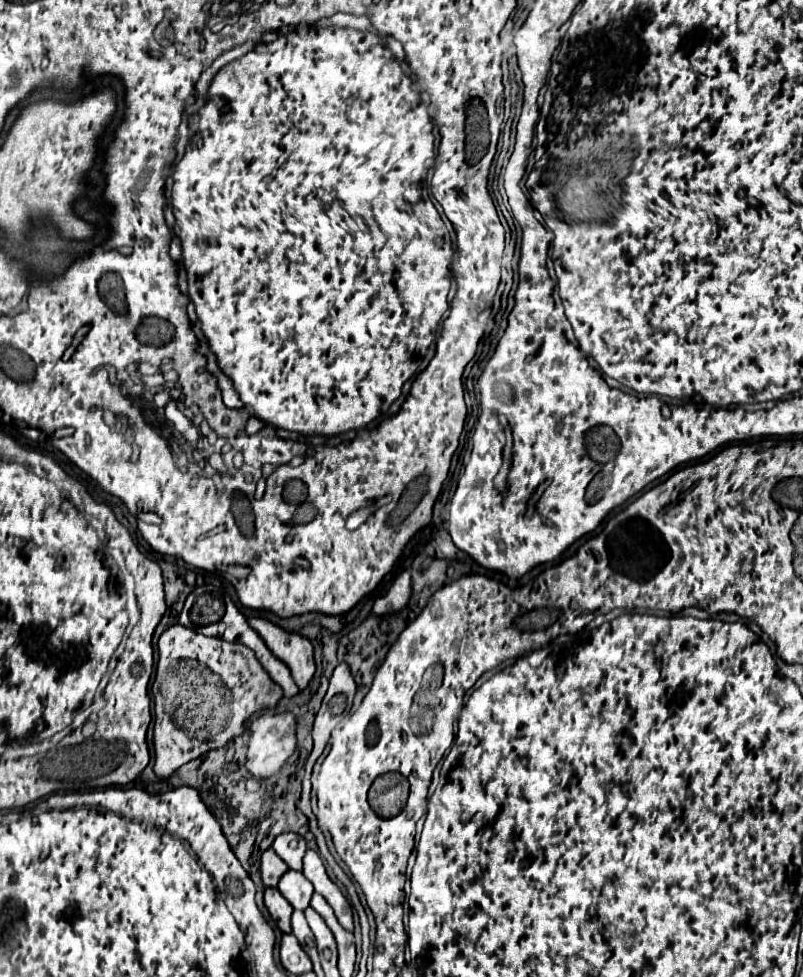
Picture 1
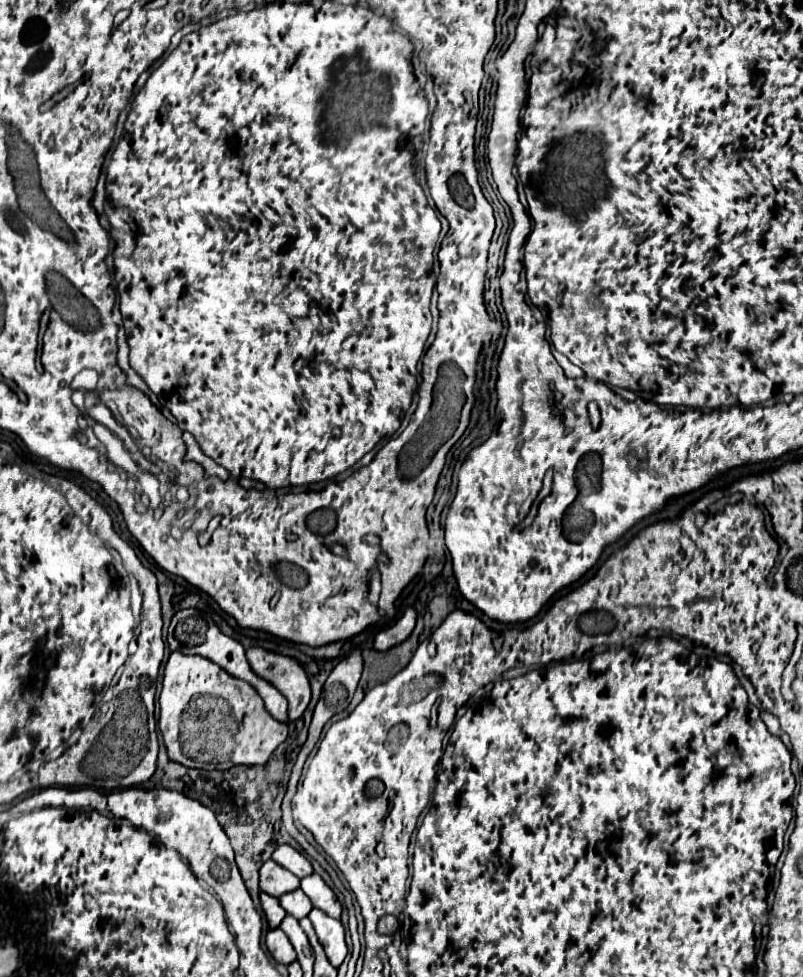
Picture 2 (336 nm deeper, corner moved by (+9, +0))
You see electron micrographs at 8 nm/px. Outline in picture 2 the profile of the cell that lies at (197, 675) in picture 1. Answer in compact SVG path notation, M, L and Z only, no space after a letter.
M173 651L163 671L163 689L159 695L161 717L159 731L163 735L167 753L171 761L177 761L185 767L197 769L229 769L233 765L263 765L271 757L277 745L287 739L287 723L273 719L253 685L229 675L225 669L217 667L201 655L183 655Z

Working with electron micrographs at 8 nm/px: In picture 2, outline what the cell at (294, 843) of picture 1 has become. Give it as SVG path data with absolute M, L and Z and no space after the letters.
M279 845L273 851L273 861L279 863L281 867L285 867L287 871L291 871L299 879L313 873L313 867L311 867L309 859L303 853L299 853L297 849L293 849L291 845Z

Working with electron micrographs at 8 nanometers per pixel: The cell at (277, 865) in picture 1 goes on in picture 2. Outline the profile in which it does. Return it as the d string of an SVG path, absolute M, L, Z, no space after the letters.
M267 861L259 869L259 887L263 893L269 893L271 897L279 897L287 891L297 889L299 879L287 869L281 869L275 861Z

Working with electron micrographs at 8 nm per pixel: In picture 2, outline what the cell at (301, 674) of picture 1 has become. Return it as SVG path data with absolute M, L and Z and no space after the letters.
M263 647L247 649L247 661L259 677L273 683L287 697L289 721L299 719L311 699L309 679L299 661L281 653L267 651Z

